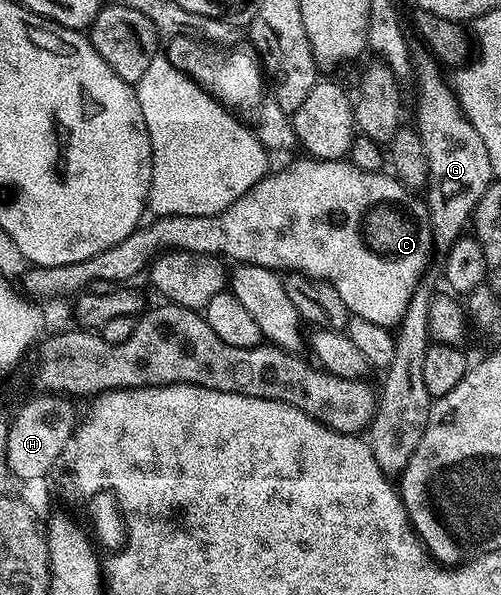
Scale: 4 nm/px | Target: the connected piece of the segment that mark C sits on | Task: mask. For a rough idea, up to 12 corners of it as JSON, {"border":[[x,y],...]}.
{"border":[[302,157],[219,215],[140,225],[328,283],[394,328],[433,259],[394,174]]}

